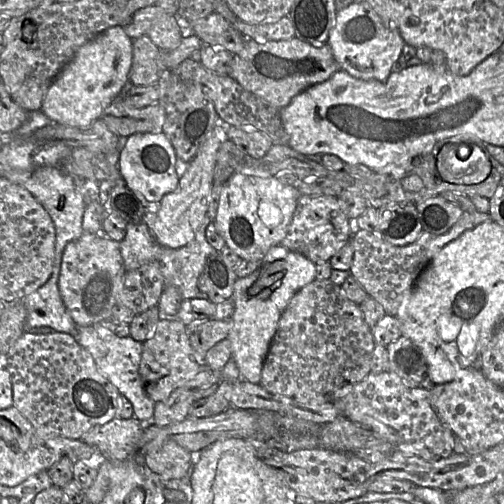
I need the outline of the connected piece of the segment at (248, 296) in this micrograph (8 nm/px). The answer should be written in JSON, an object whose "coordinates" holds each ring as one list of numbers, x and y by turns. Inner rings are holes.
{"coordinates":[[276,245,268,250,254,272,246,277,236,279,232,296,235,303,235,310,231,317,233,327,227,338,231,342,232,358,236,362,241,380,260,383,263,364,278,329,281,315,296,292,315,280,315,266,314,262,302,254,288,250,282,245]]}

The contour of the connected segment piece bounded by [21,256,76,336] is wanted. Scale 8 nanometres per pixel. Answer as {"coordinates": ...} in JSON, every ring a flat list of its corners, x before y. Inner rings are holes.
{"coordinates":[[54,256,52,274,48,281,37,290,21,299,21,303,26,308,25,331,48,326,56,332,63,332,73,336,75,335,76,324,66,309,59,292,58,280,60,268,59,266,55,266,56,257,57,256]]}

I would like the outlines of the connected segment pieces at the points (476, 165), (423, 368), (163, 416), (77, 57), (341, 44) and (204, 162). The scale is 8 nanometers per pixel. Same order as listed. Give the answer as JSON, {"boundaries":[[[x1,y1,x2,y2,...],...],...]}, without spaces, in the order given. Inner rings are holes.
{"boundaries":[[[459,144,456,147,453,147,453,152,448,152,443,155,442,160,448,160,446,167,443,169,442,165,439,168,439,161,437,160,436,169,438,175,442,178,442,180,458,184,458,185,477,185,485,181,490,173,490,162,488,160,491,157,482,145,467,145,467,144],[457,147,468,148,470,149,469,156,462,160,457,154]],[[400,336,387,345,388,370,397,374,409,387,432,390,435,384,428,375,428,366,421,349,409,338]],[[185,387,175,389,169,397,154,405,151,424,158,427,179,423,188,417,194,402,194,391]],[[112,26,82,45,49,86,40,111,51,123,86,127,99,119,129,80,132,39,121,26]],[[353,2,336,13,335,22,329,32,327,44,341,70,361,80,385,81,392,73,392,67,406,45,397,29,390,29,389,23,379,16,367,3]],[[222,120,217,121,193,159,188,163,177,188,164,195,159,202,156,218,152,225,148,225,158,244,170,248,181,248,194,240,198,228,207,215,218,149,222,142,228,140,224,126]]]}

